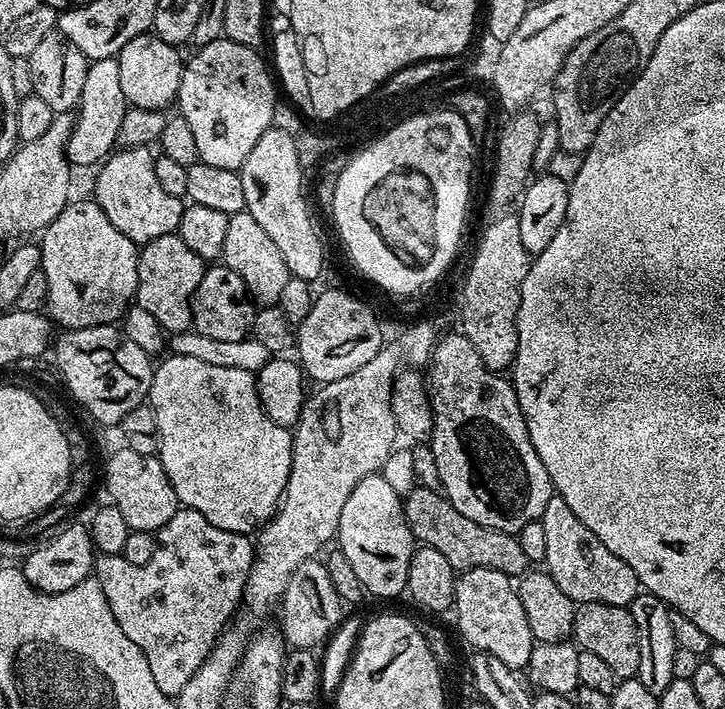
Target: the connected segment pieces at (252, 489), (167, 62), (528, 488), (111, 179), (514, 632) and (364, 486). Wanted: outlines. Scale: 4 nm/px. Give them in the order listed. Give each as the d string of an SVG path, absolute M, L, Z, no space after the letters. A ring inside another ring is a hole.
M165 355L164 361L155 365L152 373L152 385L148 391L148 400L151 403L154 414L158 418L158 434L160 435L159 458L166 474L170 478L170 486L174 486L174 494L177 501L185 508L198 510L206 522L218 526L222 530L231 532L243 532L252 534L261 526L268 523L275 514L276 509L280 507L280 499L284 496L286 482L290 478L290 466L292 465L292 432L289 429L278 426L262 410L262 402L256 393L256 377L253 373L246 370L234 370L230 366L213 366L202 362L199 358L190 358L189 356Z
M151 31L142 33L138 38L130 38L122 46L118 57L118 75L122 82L122 94L134 108L167 109L167 104L177 99L184 73L185 61L180 60L181 49L175 44L162 42Z
M456 331L437 339L432 359L426 365L426 387L434 418L430 437L432 460L436 463L439 487L454 510L470 518L470 522L478 522L478 526L490 526L513 534L520 533L522 526L539 520L554 489L550 474L546 474L546 466L542 466L542 458L538 458L538 450L534 450L534 442L530 440L511 379L492 372L482 358L478 358L478 350L474 350L472 343Z
M151 147L120 148L113 151L99 165L96 176L96 205L137 246L148 244L154 238L171 236L179 229L186 204L174 194L166 194L154 175L154 152Z
M470 568L461 571L456 577L456 598L454 601L454 613L456 612L456 624L464 635L464 640L470 649L476 652L485 652L494 655L506 666L515 670L527 669L532 653L533 639L530 634L530 622L526 622L526 610L522 610L522 602L516 593L517 585L513 577L502 574L498 570L489 568Z
M382 474L367 476L350 490L346 506L342 506L338 551L346 554L346 562L358 574L365 593L369 597L381 596L388 600L408 587L410 558L414 551L414 537L404 517L404 502L401 493L386 482Z

